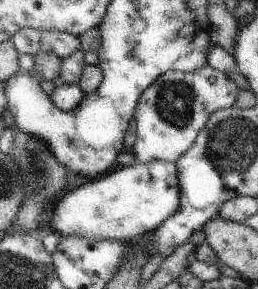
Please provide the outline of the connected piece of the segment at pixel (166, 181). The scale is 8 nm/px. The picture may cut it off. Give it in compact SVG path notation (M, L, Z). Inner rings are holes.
M151 160L149 163L136 163L102 179L90 181L80 188L67 193L54 207L46 232L58 232L62 237L84 237L94 241L134 241L148 231L155 230L170 218L181 205L181 186L175 163L165 160Z

